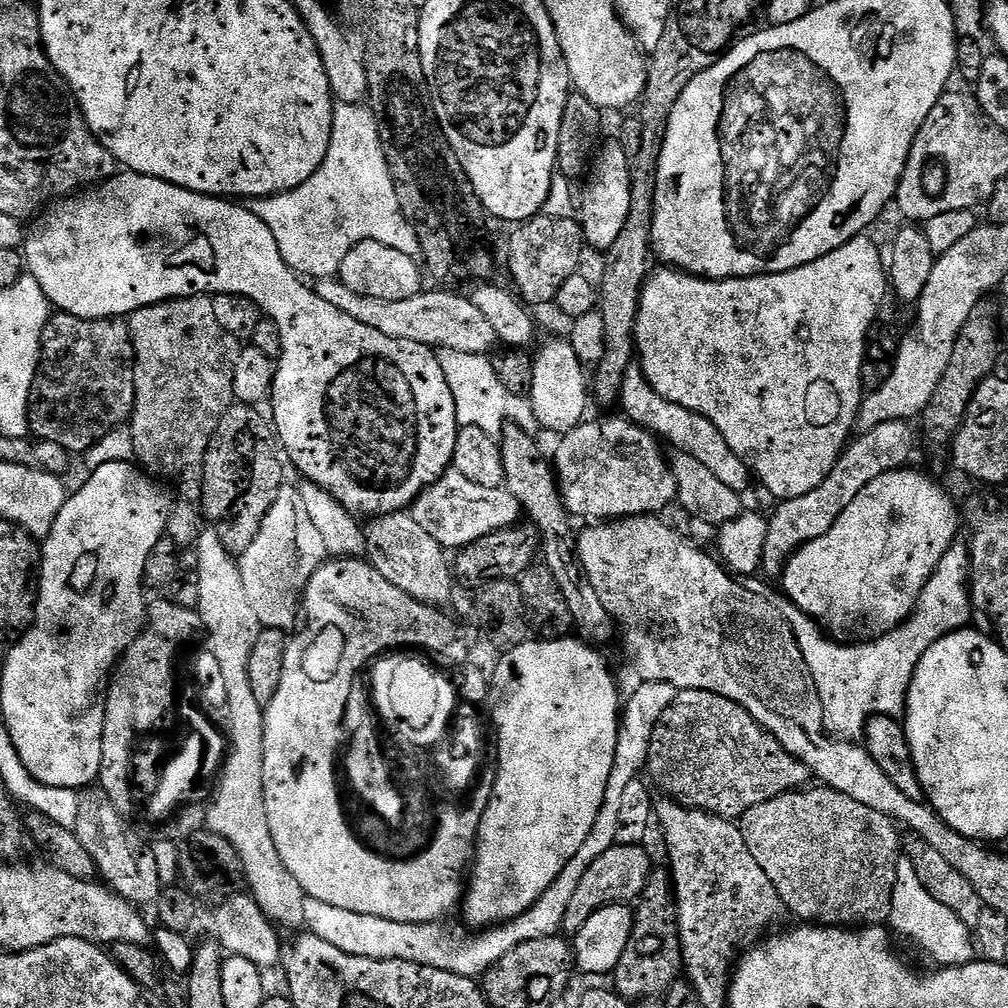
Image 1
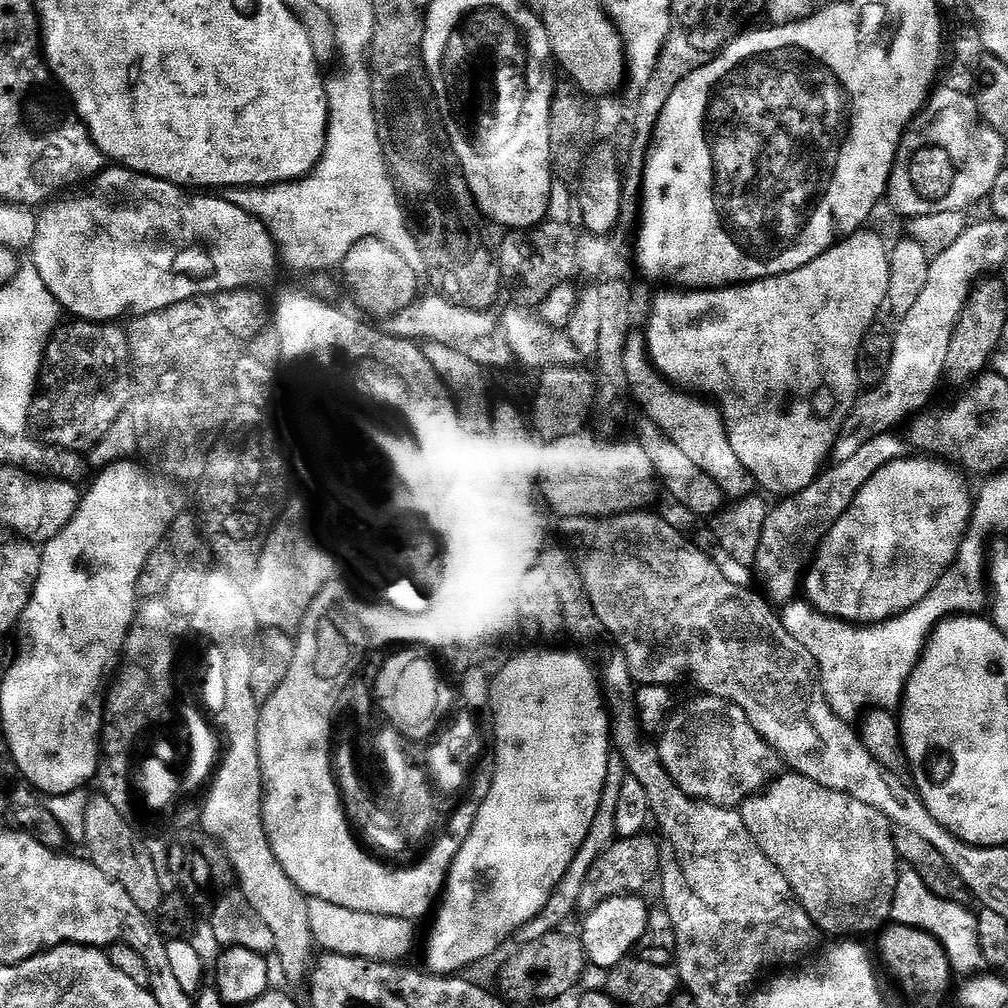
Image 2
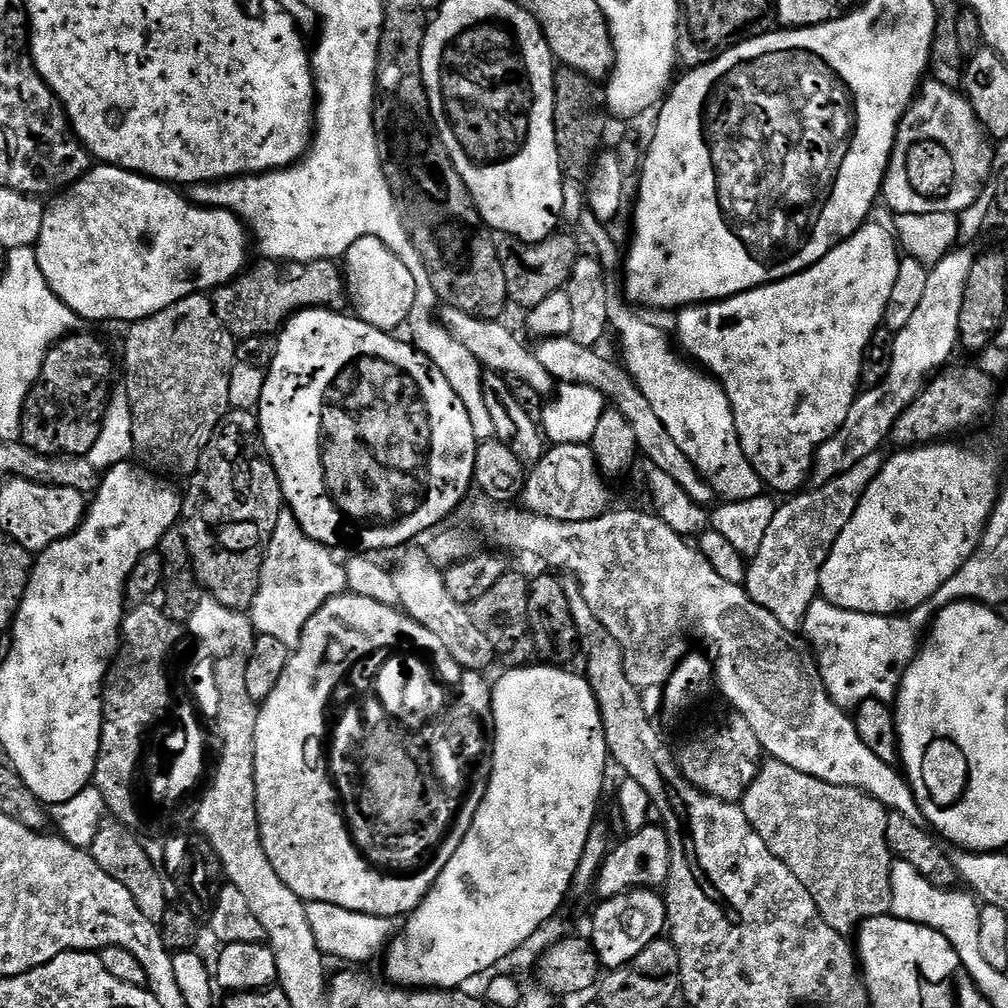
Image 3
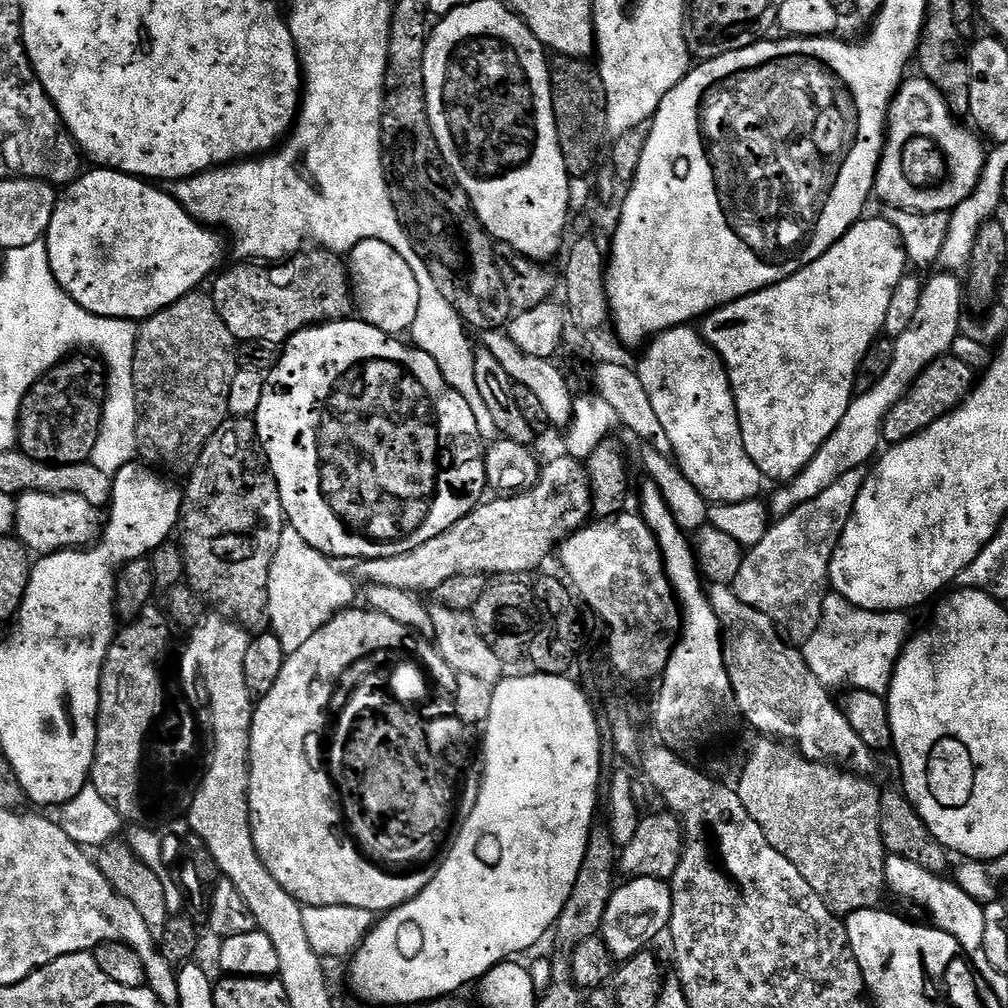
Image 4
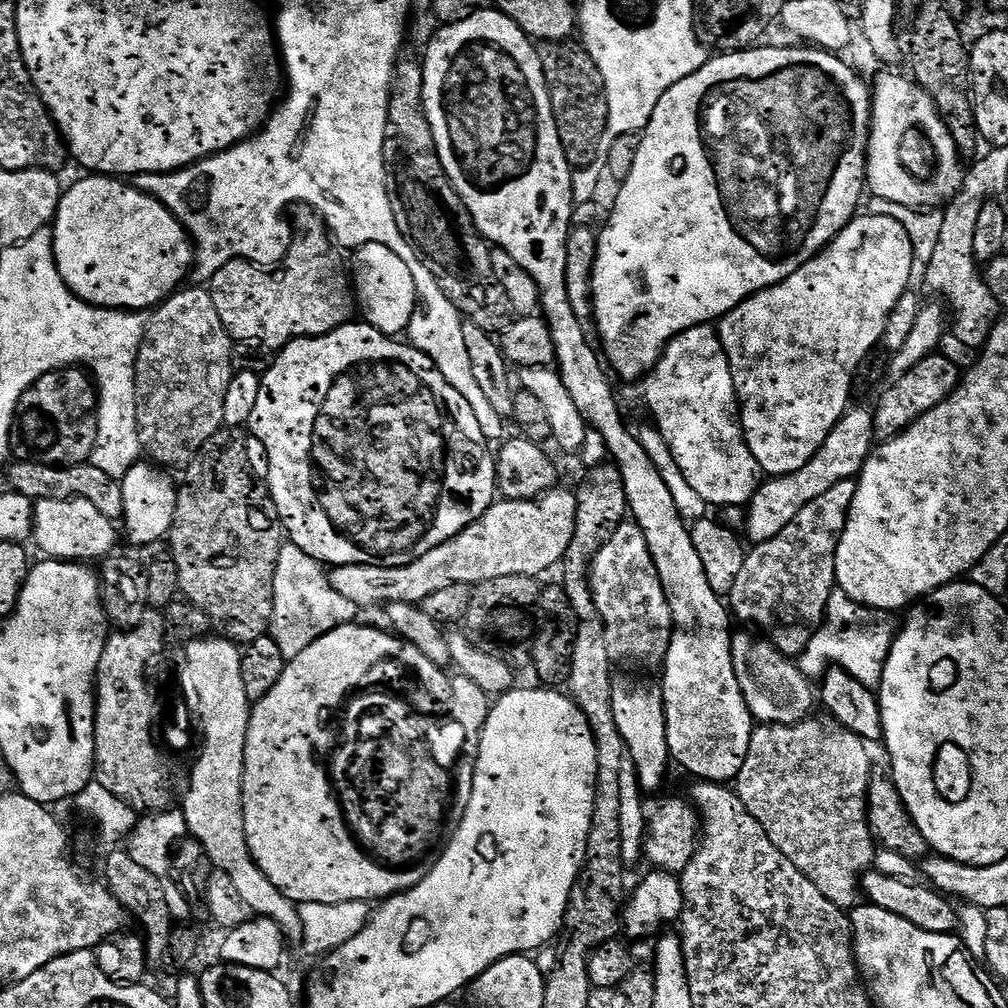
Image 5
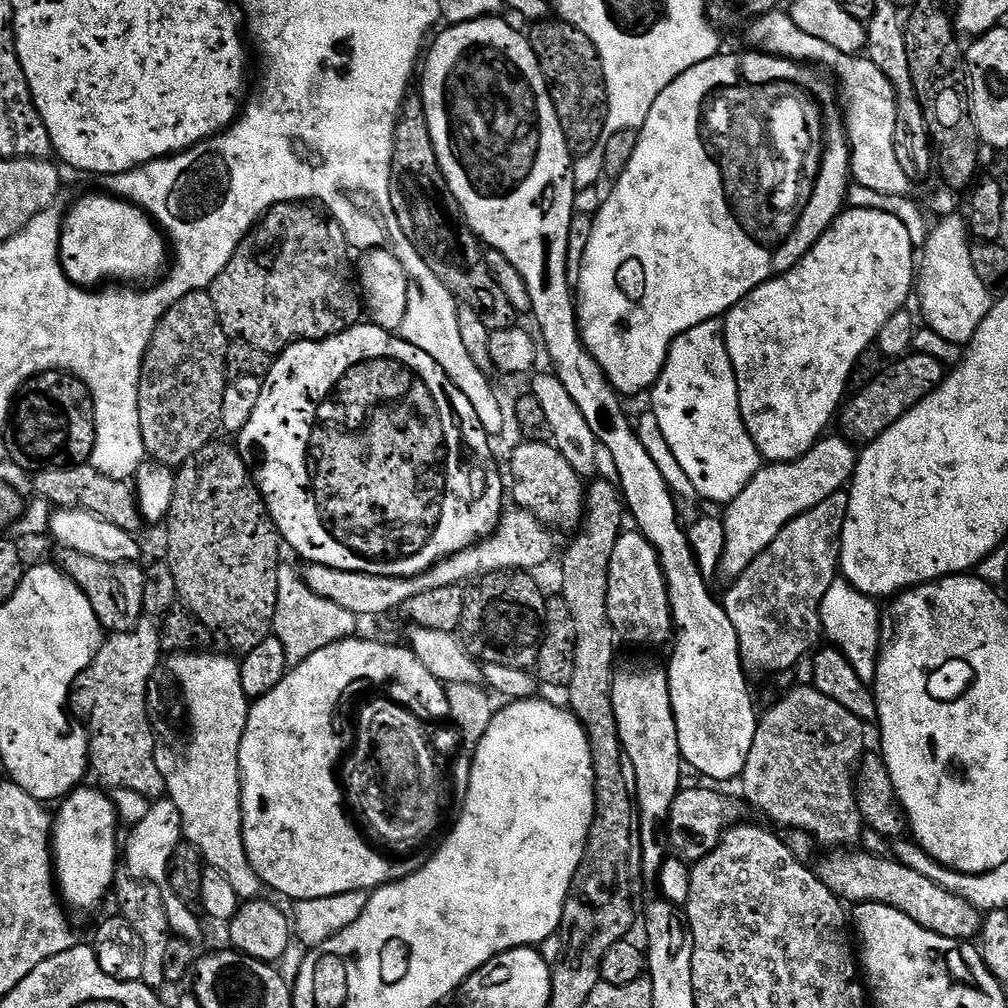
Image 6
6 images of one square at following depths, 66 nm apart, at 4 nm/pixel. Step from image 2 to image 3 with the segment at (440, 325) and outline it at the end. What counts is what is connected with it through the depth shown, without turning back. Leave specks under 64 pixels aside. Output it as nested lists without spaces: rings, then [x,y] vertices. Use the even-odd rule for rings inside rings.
[[[445,307],[443,312],[442,323],[444,327],[447,328],[450,335],[458,338],[458,342],[462,342],[462,346],[466,346],[466,350],[470,350],[470,354],[474,354],[474,358],[478,358],[478,362],[485,369],[495,370],[505,377],[526,382],[526,386],[534,386],[534,390],[538,390],[541,394],[548,394],[553,391],[554,381],[546,370],[546,366],[542,366],[542,362],[538,362],[535,351],[531,347],[527,348],[504,325],[504,322],[483,320],[477,316],[466,314],[457,308]]]

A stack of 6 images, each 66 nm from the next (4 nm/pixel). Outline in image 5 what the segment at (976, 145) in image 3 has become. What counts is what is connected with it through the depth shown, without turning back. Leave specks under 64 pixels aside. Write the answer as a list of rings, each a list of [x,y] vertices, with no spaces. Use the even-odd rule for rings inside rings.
[[[880,70],[884,72],[880,72],[876,76],[876,81],[871,81],[870,91],[872,93],[872,126],[868,133],[868,174],[866,177],[866,188],[869,193],[875,199],[885,200],[886,202],[898,202],[898,206],[910,206],[911,208],[919,208],[921,210],[936,210],[941,206],[944,206],[951,202],[959,191],[962,190],[964,175],[966,173],[965,165],[960,165],[960,160],[962,160],[962,153],[958,150],[958,146],[954,142],[954,138],[950,134],[950,130],[946,126],[946,122],[942,117],[940,117],[940,111],[938,110],[938,106],[934,102],[934,98],[930,94],[926,94],[926,90],[921,88],[919,84],[913,82],[907,75],[899,76],[896,73],[896,70]],[[911,128],[921,128],[924,131],[925,136],[928,137],[929,144],[932,145],[932,150],[935,156],[935,164],[936,164],[936,176],[932,176],[929,180],[920,180],[924,178],[917,178],[913,173],[908,171],[906,166],[902,166],[902,154],[900,151],[902,150],[902,134],[906,134],[906,130],[910,130]]]

